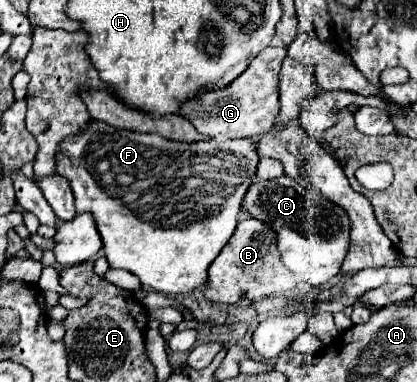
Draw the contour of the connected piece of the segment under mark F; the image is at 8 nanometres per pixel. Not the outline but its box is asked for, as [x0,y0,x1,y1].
[57,120,259,294]

